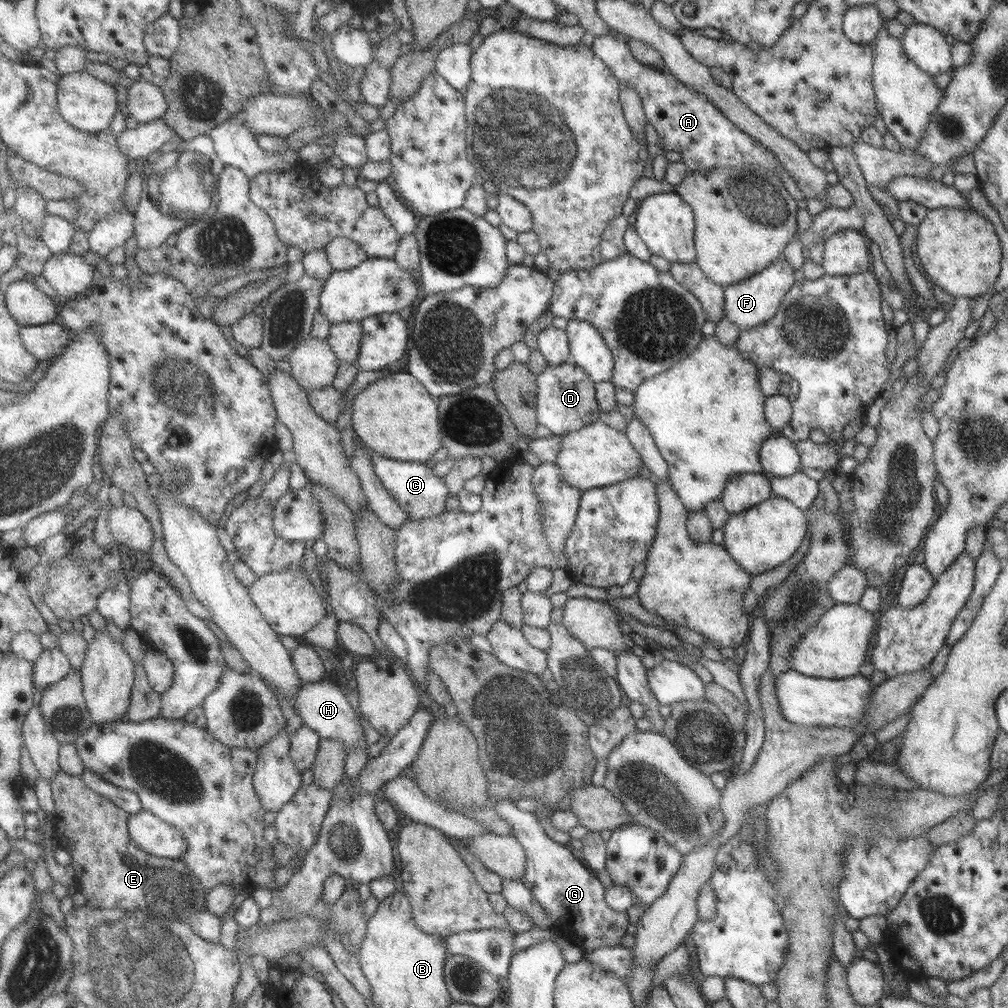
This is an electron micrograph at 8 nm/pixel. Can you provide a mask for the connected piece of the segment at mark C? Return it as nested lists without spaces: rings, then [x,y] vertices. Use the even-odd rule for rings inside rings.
[[[375,454],[373,458],[376,474],[387,491],[398,501],[398,504],[409,513],[413,522],[421,522],[431,516],[440,516],[447,511],[447,498],[452,494],[444,482],[445,477],[439,477],[425,463],[402,462],[399,459],[386,458],[385,455]]]

